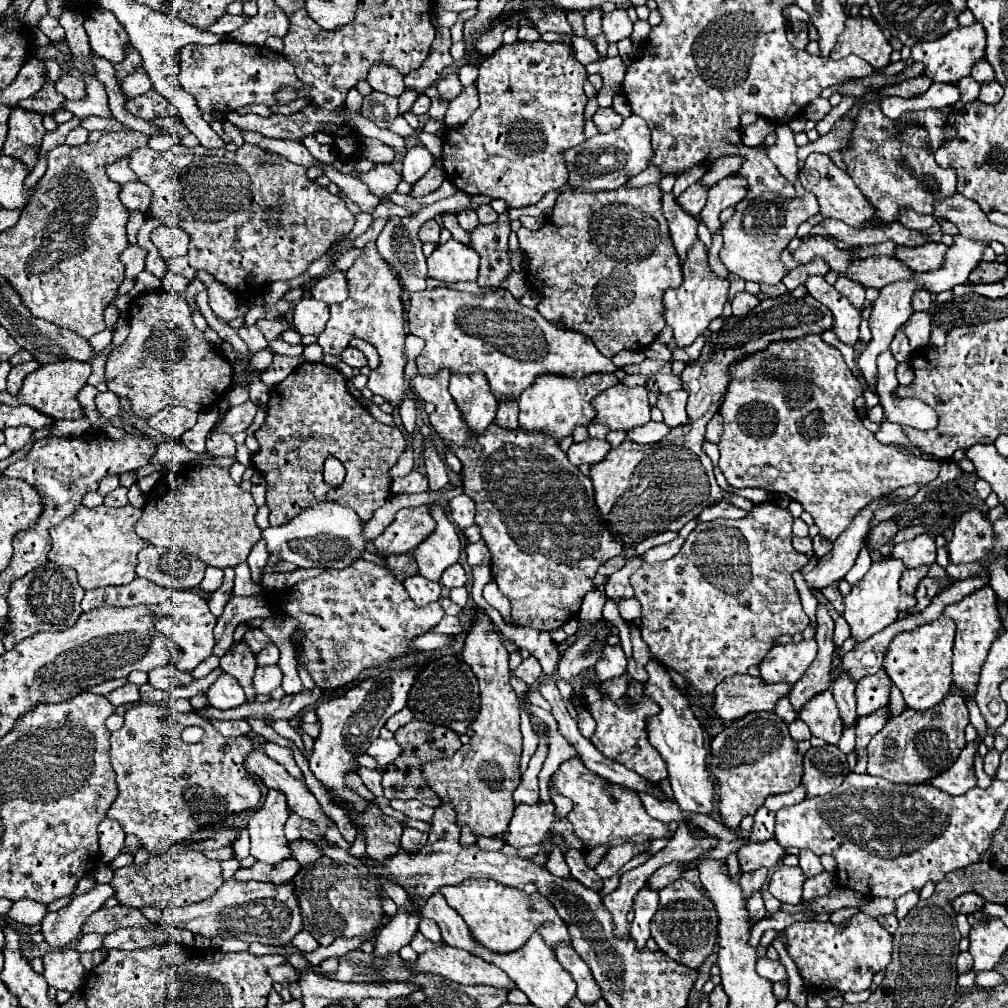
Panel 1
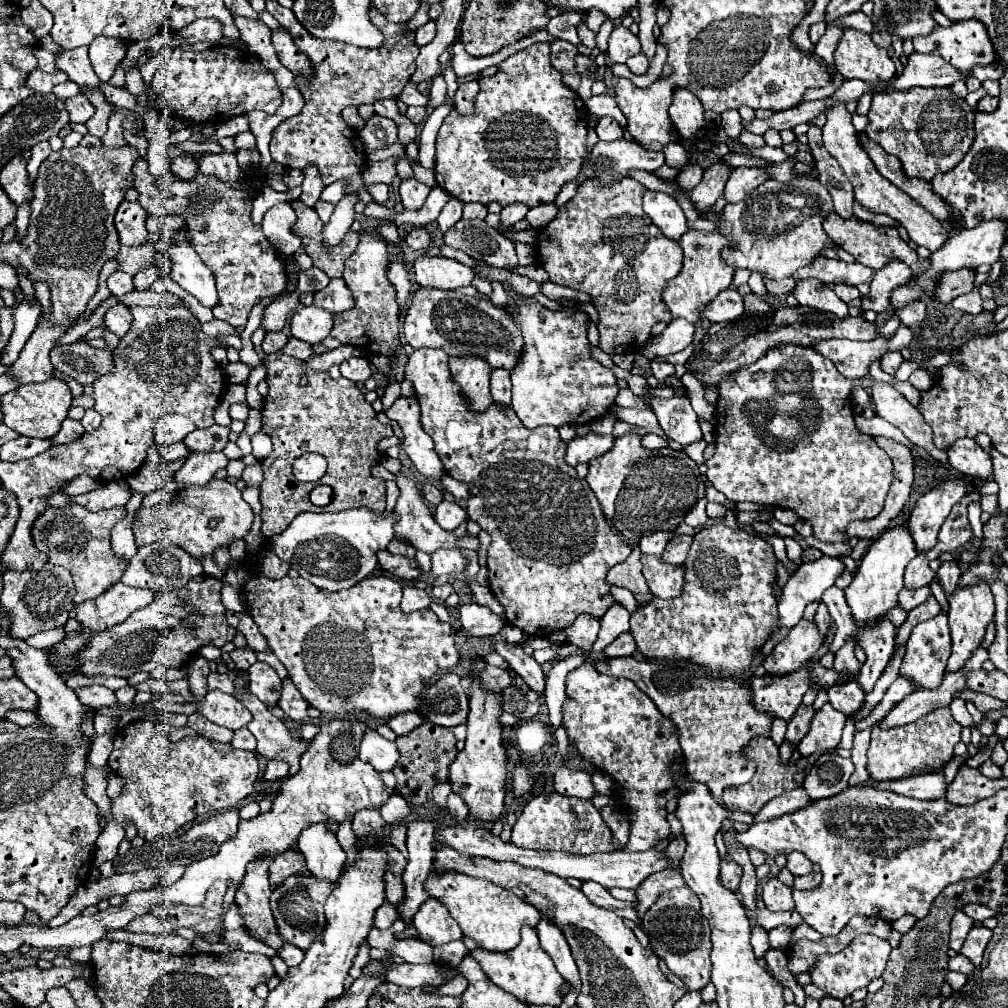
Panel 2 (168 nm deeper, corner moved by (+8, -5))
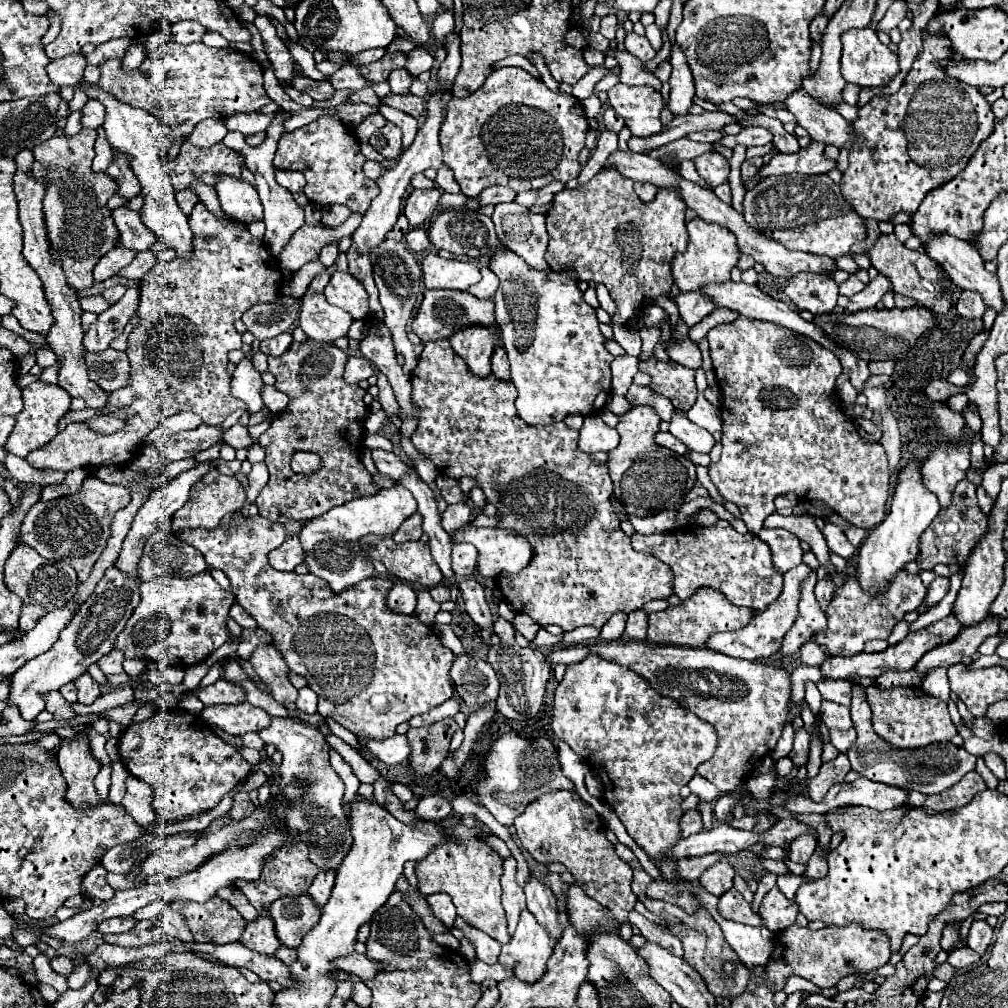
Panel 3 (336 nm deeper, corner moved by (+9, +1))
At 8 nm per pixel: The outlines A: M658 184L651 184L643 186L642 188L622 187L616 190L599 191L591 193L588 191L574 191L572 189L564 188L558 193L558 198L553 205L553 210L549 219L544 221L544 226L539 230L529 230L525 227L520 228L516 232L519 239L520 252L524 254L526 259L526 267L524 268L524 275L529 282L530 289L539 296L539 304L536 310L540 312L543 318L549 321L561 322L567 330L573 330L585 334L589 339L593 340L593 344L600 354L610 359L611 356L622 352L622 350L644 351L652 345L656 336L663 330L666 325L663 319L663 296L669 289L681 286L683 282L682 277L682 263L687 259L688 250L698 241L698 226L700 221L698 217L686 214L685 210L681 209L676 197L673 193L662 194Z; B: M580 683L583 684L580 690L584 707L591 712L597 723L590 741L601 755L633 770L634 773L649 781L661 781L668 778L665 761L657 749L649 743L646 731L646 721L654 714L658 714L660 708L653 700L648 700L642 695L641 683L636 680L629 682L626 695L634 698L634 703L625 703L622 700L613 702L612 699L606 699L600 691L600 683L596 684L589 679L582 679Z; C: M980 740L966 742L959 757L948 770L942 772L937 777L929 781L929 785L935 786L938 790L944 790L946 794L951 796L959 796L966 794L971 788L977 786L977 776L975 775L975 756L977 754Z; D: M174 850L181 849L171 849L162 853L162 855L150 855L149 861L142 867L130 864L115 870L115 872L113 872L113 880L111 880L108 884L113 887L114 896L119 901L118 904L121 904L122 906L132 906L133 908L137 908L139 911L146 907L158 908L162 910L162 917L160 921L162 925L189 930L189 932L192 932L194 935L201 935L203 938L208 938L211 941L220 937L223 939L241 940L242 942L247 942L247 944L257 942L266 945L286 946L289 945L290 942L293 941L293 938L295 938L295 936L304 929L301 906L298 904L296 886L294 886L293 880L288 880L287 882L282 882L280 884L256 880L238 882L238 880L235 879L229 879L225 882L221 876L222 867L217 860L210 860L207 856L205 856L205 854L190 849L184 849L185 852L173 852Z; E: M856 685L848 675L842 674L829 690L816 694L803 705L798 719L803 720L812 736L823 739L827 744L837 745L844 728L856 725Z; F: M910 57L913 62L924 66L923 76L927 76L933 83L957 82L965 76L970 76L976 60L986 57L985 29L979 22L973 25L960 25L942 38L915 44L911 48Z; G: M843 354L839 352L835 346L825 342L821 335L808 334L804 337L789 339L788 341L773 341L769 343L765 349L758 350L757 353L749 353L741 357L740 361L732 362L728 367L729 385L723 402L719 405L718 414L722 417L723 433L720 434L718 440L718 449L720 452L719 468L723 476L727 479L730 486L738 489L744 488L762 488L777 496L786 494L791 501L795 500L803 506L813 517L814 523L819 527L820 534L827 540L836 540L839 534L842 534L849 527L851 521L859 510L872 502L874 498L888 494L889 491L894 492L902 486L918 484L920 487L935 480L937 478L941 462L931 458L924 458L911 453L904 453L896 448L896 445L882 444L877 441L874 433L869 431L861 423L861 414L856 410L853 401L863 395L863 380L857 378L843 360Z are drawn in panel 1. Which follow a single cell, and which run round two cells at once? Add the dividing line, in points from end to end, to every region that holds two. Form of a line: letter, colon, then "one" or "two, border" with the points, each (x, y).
A: two, border (662, 194), (660, 197), (661, 212), (668, 226), (672, 246), (681, 263)
B: one
C: one
D: two, border (224, 881), (211, 896), (203, 900), (181, 906), (166, 907), (162, 911)
E: two, border (830, 688), (836, 708), (844, 727)
F: one
G: one

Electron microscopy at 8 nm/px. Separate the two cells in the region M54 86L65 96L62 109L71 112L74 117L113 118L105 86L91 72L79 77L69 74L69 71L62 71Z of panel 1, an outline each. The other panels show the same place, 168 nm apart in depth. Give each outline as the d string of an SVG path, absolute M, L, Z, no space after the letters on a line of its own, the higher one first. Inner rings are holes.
M62 71L61 76L54 82L55 89L65 96L65 99L79 99L85 96L83 77L73 76L69 71Z
M91 72L82 75L85 82L85 96L79 99L66 99L62 109L73 114L74 117L100 116L101 118L113 118L109 108L107 92L103 82L100 82Z

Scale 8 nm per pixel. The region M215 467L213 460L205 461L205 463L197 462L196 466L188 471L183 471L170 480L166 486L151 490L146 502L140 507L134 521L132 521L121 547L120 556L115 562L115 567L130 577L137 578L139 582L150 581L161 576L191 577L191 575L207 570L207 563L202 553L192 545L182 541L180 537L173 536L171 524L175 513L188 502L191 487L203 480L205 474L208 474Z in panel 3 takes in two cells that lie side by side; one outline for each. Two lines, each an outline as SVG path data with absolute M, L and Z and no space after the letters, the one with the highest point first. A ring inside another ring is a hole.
M213 460L205 461L205 463L197 462L196 466L192 467L192 469L188 469L188 471L183 471L180 475L170 480L166 486L151 490L146 502L140 507L140 510L134 517L134 521L132 521L130 530L128 531L121 547L122 551L119 553L120 556L115 562L115 567L118 567L118 569L121 569L121 571L127 575L130 575L130 577L135 578L136 570L138 568L137 562L140 560L144 544L146 544L148 537L157 532L171 533L173 516L185 503L188 502L191 487L194 486L195 483L200 482L200 480L203 480L205 474L208 474L215 467L216 465Z
M157 532L144 544L135 578L139 582L155 577L191 577L207 570L204 556L192 545L171 533Z

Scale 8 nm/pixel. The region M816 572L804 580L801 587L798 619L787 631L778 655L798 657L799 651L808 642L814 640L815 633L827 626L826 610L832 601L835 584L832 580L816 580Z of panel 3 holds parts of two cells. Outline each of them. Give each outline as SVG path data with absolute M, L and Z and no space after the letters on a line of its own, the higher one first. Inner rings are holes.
M814 571L811 577L803 582L798 619L781 641L778 655L798 657L802 646L814 640L815 633L823 631L827 626L826 614L822 612L814 593L816 576Z
M822 579L822 581L816 582L814 593L822 612L826 612L829 607L829 603L833 599L835 592L834 586L835 584L832 580L828 579Z

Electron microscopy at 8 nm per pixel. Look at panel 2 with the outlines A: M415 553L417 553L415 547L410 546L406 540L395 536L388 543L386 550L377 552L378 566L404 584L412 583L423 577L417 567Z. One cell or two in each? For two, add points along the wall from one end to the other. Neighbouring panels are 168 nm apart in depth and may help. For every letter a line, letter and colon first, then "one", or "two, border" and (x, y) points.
A: two, border (386, 550), (400, 554), (413, 558)

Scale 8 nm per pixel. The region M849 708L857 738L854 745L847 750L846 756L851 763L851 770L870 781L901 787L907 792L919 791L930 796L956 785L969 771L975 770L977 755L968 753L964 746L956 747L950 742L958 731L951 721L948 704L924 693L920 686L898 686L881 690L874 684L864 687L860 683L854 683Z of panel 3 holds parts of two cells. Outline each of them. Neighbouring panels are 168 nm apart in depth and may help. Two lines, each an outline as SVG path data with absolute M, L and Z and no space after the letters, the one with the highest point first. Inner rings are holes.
M854 683L852 686L851 719L853 726L857 730L857 738L846 756L851 763L851 770L856 771L860 776L901 787L901 789L919 791L924 795L930 796L941 793L961 781L969 771L975 770L977 755L968 753L963 747L956 747L951 742L931 743L919 749L895 749L892 745L881 740L874 732L871 721L871 708L867 701L867 687Z
M874 684L867 687L874 732L895 749L919 749L931 743L952 741L958 731L951 721L948 704L924 693L921 687L893 687L881 690Z

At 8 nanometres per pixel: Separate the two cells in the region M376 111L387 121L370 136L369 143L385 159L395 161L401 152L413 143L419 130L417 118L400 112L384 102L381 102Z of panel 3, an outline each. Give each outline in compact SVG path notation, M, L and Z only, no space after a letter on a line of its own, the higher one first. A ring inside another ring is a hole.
M381 102L376 111L382 114L386 120L397 125L402 131L402 151L408 149L419 130L417 118L400 112L384 102Z
M387 120L383 127L370 136L369 143L385 159L395 161L402 152L402 131Z

